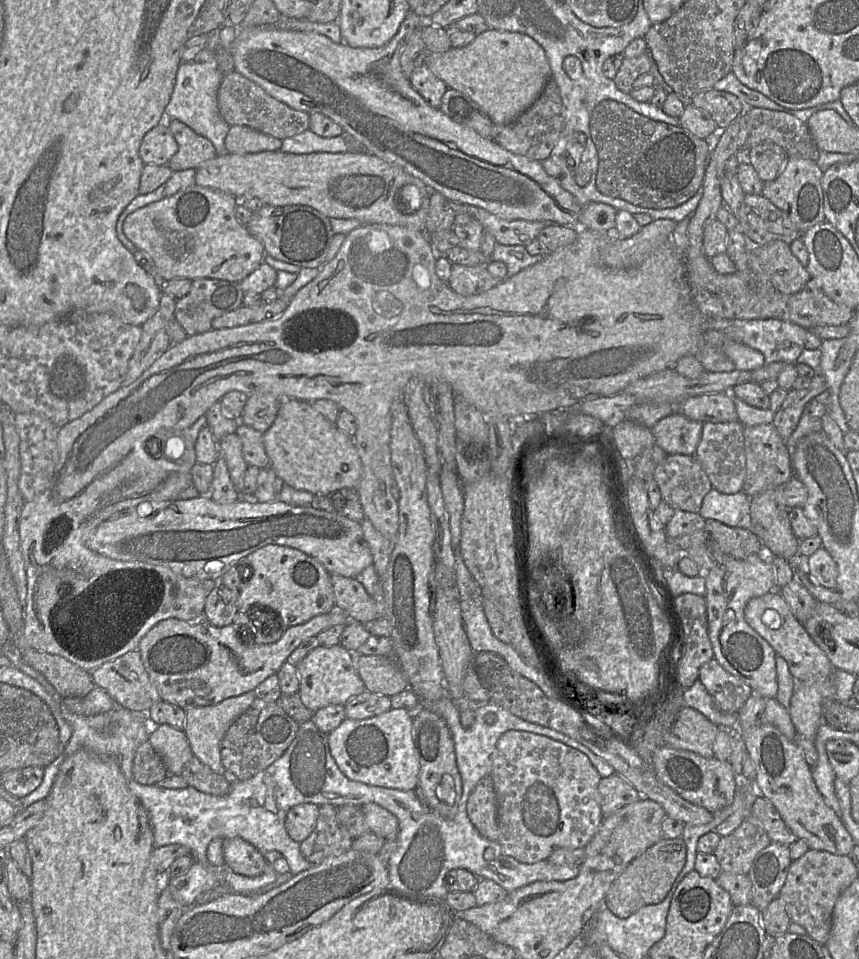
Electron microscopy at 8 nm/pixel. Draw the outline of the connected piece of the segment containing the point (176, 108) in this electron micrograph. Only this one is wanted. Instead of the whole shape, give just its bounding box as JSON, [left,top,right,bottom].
[165,59,231,156]

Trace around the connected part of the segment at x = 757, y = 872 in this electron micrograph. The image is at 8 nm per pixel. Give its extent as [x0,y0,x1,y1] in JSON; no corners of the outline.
[748,842,792,911]

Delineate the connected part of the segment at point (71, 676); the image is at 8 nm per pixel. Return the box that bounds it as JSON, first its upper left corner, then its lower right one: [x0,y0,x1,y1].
[20,648,96,697]

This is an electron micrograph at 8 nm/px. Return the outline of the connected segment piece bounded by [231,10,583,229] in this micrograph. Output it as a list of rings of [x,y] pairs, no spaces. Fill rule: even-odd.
[[[410,10],[402,21],[396,35],[386,45],[377,48],[352,48],[345,43],[336,44],[328,37],[313,32],[286,30],[276,26],[241,25],[239,26],[235,42],[231,47],[231,53],[233,55],[235,66],[234,70],[256,83],[267,94],[285,103],[292,109],[303,111],[308,114],[318,112],[331,118],[342,127],[345,135],[359,142],[366,152],[375,155],[388,163],[401,167],[410,175],[423,181],[431,191],[441,193],[449,201],[482,208],[487,212],[505,220],[522,219],[527,221],[543,221],[562,226],[576,225],[578,229],[581,229],[577,223],[578,216],[583,205],[581,205],[570,192],[565,190],[555,178],[545,171],[542,162],[517,155],[499,145],[494,139],[486,139],[474,129],[453,121],[439,109],[430,106],[415,90],[415,88],[412,87],[409,79],[406,78],[401,69],[400,56],[411,34],[415,30],[422,28],[423,22],[424,20],[420,16]]]

